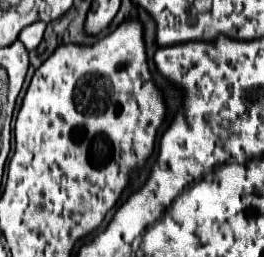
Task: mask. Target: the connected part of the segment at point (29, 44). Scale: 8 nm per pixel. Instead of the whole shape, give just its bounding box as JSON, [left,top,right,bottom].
[18,21,46,51]

